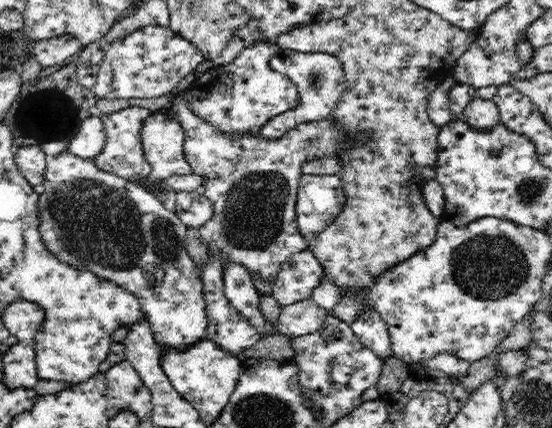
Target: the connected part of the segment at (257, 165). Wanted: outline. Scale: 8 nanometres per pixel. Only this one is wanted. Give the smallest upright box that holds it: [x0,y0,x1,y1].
[170,90,345,356]

